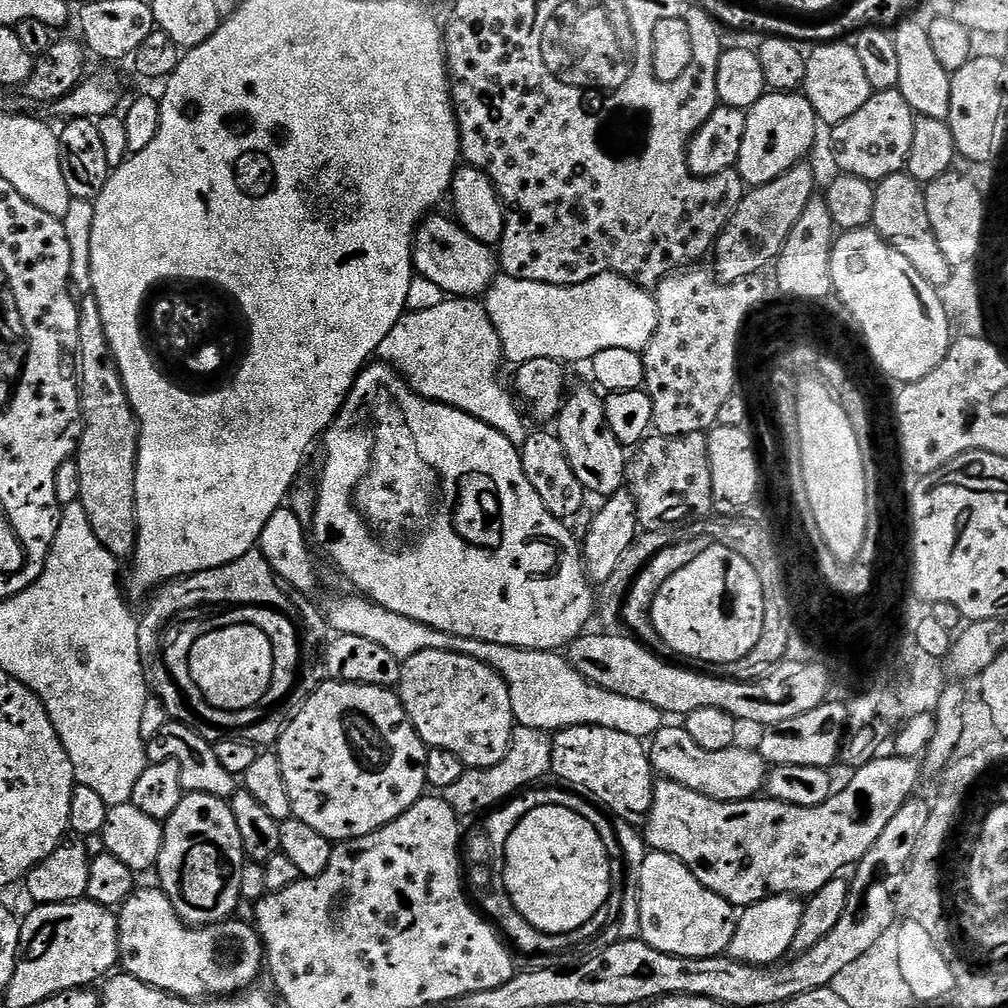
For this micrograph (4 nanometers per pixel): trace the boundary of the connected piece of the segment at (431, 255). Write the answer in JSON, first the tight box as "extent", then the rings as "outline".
{"extent":[412,214,498,298],"outline":[[[429,214],[420,221],[412,245],[412,267],[420,272],[436,288],[452,298],[480,298],[488,291],[498,275],[498,256],[489,245],[475,240],[465,228],[461,228],[455,219]]]}

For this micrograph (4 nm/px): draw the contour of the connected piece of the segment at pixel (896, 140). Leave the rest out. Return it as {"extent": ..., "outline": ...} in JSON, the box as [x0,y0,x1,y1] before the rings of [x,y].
{"extent":[832,88,917,182],"outline":[[[896,88],[885,92],[873,91],[872,97],[846,122],[835,125],[832,132],[832,160],[846,176],[866,178],[879,182],[890,174],[905,171],[910,158],[910,146],[914,143],[914,122],[917,114],[912,111]]]}

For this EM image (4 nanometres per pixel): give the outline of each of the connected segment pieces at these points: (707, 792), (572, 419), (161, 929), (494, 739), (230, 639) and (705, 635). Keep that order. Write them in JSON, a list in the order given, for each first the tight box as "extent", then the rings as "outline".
[{"extent":[647,726,766,800],"outline":[[[662,726],[647,745],[649,761],[657,777],[673,780],[711,800],[750,800],[766,788],[766,765],[755,747],[702,750],[682,726]]]},{"extent":[554,388,626,498],"outline":[[[580,388],[573,396],[571,393],[560,407],[560,415],[554,421],[554,431],[566,450],[570,470],[574,470],[578,482],[582,482],[585,493],[592,495],[593,492],[599,498],[607,498],[625,487],[626,448],[612,433],[604,413],[604,400],[601,393],[596,392]]]},{"extent":[120,887,266,1000],"outline":[[[141,887],[122,905],[120,921],[120,958],[125,973],[163,992],[181,996],[183,1000],[223,998],[247,992],[266,968],[264,939],[251,923],[241,918],[229,918],[220,924],[193,926],[178,916],[170,898],[159,887]]]},{"extent":[398,650,514,769],"outline":[[[422,650],[422,654],[414,654],[414,658],[402,661],[398,695],[414,730],[425,744],[429,748],[441,748],[450,750],[450,754],[458,754],[465,769],[489,768],[506,758],[514,727],[510,690],[489,664],[457,652]]]},{"extent":[188,622,274,714],"outline":[[[228,622],[216,627],[210,634],[198,638],[198,642],[194,643],[194,650],[190,650],[188,661],[190,662],[190,674],[198,690],[202,690],[206,702],[210,702],[210,706],[218,710],[241,714],[247,708],[255,709],[272,682],[274,654],[270,640],[262,630],[252,625],[232,625]]]},{"extent":[651,543,764,666],"outline":[[[713,543],[710,550],[705,550],[702,554],[698,554],[698,558],[694,558],[694,562],[690,562],[690,566],[686,566],[686,570],[678,570],[678,574],[674,574],[674,578],[669,578],[666,586],[662,586],[662,590],[658,590],[658,594],[652,604],[651,618],[654,628],[661,635],[663,642],[670,646],[672,654],[676,656],[685,656],[688,660],[701,660],[702,663],[709,664],[709,666],[739,662],[750,655],[758,646],[759,639],[762,638],[764,628],[764,594],[762,592],[762,584],[762,576],[754,570],[754,566],[750,566],[750,562],[746,562],[746,558],[742,558],[742,554],[734,554],[734,550],[730,550],[721,544]]]}]

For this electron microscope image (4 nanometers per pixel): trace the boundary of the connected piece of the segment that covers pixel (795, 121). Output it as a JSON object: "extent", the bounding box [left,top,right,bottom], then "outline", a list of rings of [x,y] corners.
{"extent":[738,91,818,185],"outline":[[[769,91],[753,108],[747,109],[746,134],[742,138],[738,171],[745,185],[774,182],[805,159],[816,140],[818,121],[808,97],[796,92]]]}

